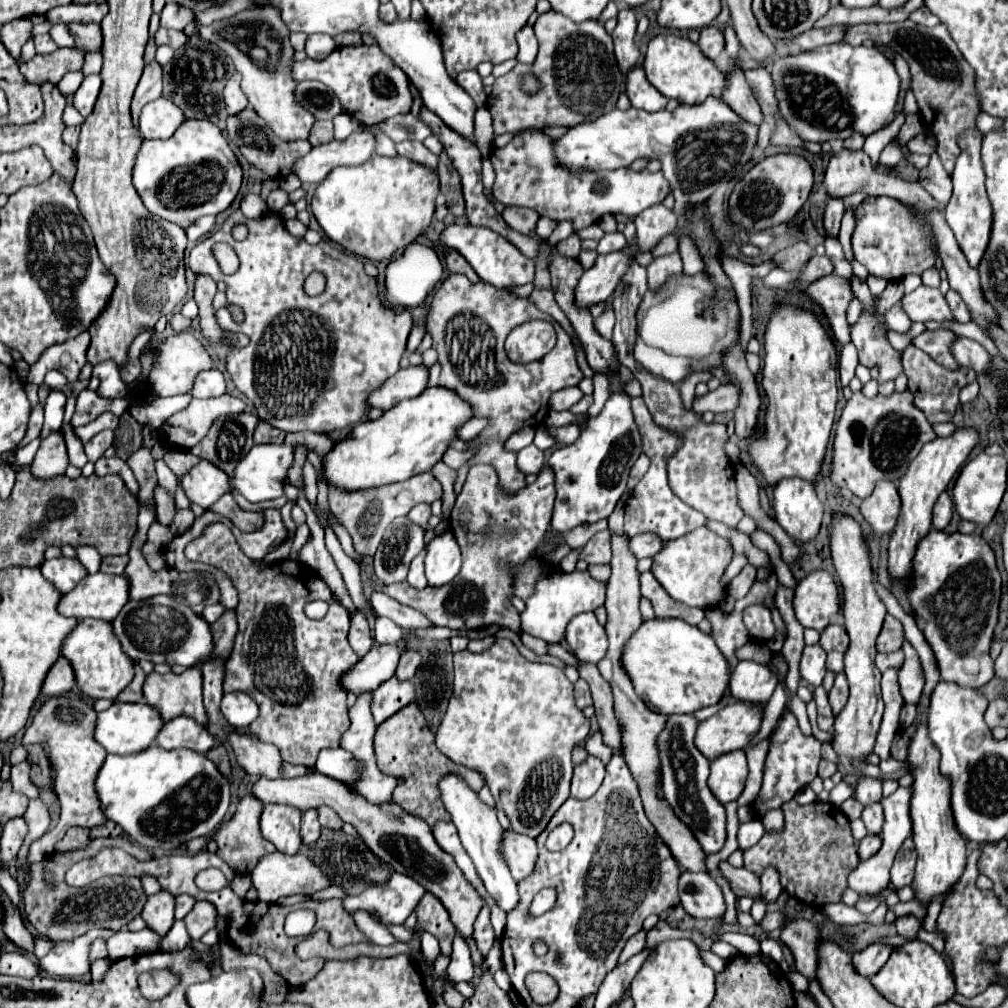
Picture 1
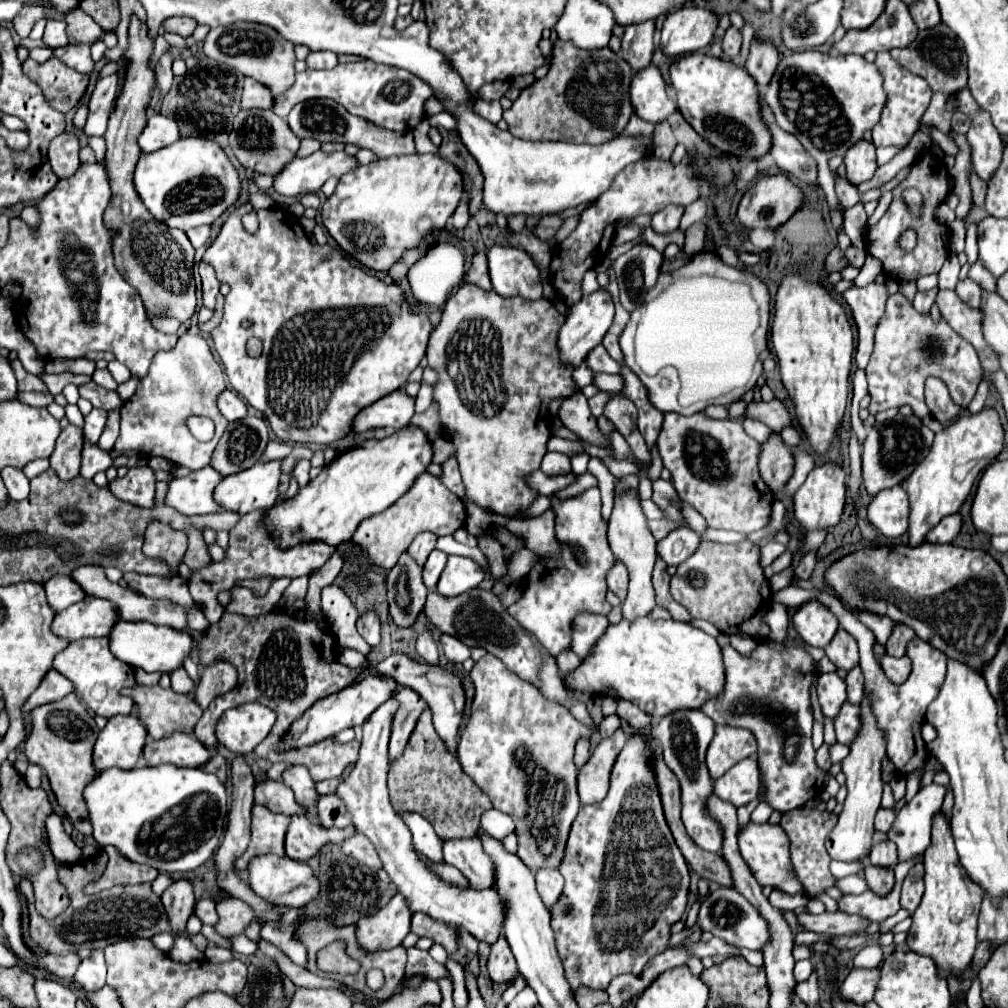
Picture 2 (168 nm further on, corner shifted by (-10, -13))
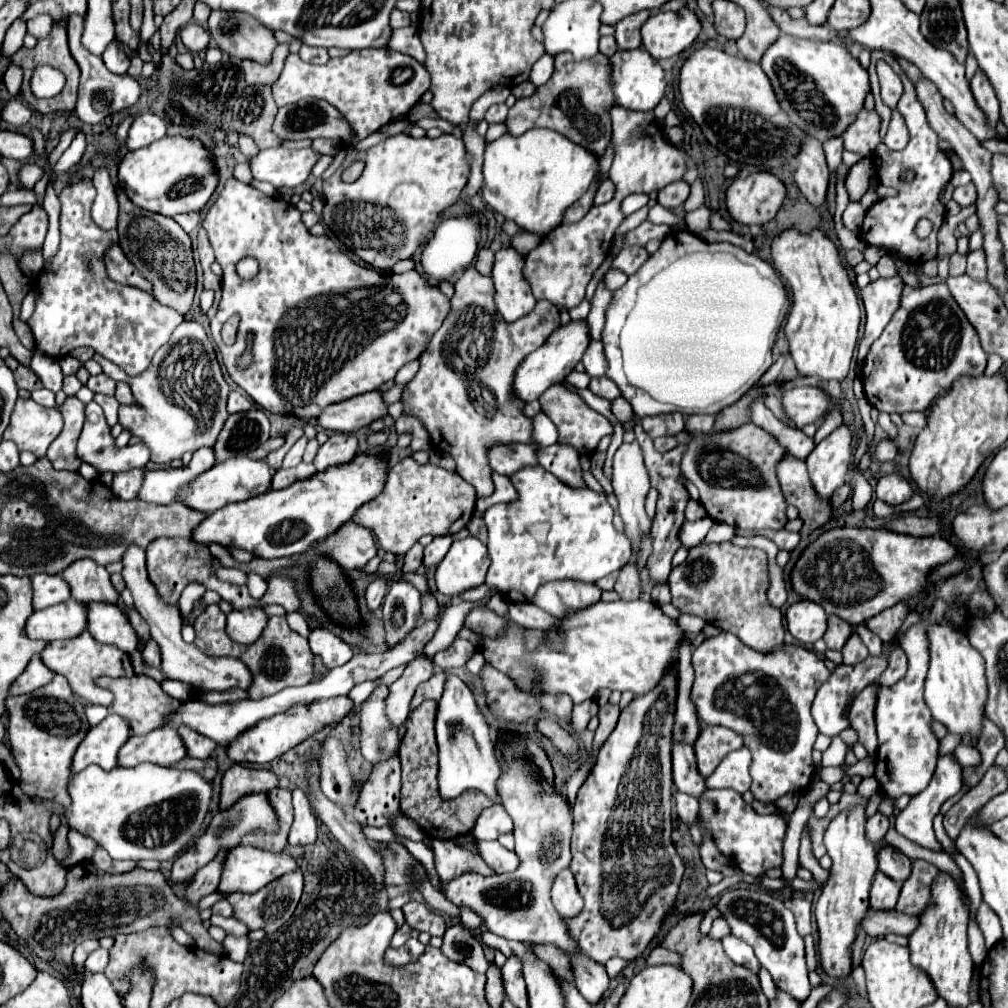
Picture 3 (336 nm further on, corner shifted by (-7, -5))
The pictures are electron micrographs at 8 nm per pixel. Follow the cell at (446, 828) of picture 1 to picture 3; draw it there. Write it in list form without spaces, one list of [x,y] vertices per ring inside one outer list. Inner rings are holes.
[[[471,834],[467,836],[461,836],[455,840],[457,844],[465,844],[465,842],[473,842],[477,846],[477,850],[481,852],[481,858],[493,868],[497,870],[499,874],[501,872],[513,872],[517,870],[519,866],[519,856],[507,848],[503,848],[497,840],[491,840],[491,842],[481,842],[477,838],[473,838]]]

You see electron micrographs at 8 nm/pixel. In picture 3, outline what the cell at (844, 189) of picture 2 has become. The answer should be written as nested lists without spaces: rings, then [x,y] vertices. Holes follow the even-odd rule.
[[[837,136],[837,138],[829,138],[823,142],[823,150],[825,150],[825,156],[827,156],[827,162],[829,162],[829,168],[831,170],[837,170],[837,166],[841,164],[841,154],[843,154],[843,138]]]

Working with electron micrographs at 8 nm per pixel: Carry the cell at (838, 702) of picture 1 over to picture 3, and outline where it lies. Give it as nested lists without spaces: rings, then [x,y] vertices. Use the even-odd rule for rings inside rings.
[[[853,632],[849,636],[849,640],[845,642],[845,648],[841,650],[843,652],[843,664],[855,664],[855,662],[863,662],[869,652],[867,652],[867,646],[861,642],[859,634]]]

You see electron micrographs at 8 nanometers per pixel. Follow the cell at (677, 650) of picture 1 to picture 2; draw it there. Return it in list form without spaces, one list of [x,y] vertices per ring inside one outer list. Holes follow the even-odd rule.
[[[638,618],[636,622],[618,622],[616,626],[608,626],[600,642],[592,648],[592,654],[578,666],[574,674],[566,676],[566,682],[572,690],[586,690],[590,694],[600,694],[604,686],[612,686],[622,698],[660,720],[678,710],[700,710],[708,700],[718,698],[724,692],[724,674],[726,670],[722,664],[720,646],[706,632],[676,620],[656,622],[652,618]]]

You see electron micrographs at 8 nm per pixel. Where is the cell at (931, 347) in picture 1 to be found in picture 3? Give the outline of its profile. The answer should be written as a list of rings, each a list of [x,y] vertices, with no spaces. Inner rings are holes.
[[[905,286],[905,294],[901,298],[901,308],[891,318],[883,334],[871,344],[871,350],[863,362],[863,388],[871,406],[883,412],[925,412],[931,402],[947,392],[953,382],[961,376],[981,376],[987,366],[987,354],[981,348],[979,334],[957,306],[947,286],[927,286],[927,288],[911,288]]]

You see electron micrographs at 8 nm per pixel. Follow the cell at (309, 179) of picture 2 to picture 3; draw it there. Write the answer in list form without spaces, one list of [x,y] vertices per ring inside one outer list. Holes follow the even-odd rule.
[[[267,148],[251,158],[249,166],[255,180],[271,182],[279,188],[295,188],[303,184],[319,160],[319,154],[311,148],[307,150],[287,150],[287,148]]]

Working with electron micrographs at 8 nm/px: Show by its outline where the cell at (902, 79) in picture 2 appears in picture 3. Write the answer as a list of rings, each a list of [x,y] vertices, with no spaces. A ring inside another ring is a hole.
[[[873,50],[871,52],[871,66],[869,66],[869,80],[871,80],[871,88],[873,88],[873,94],[875,94],[875,108],[879,110],[879,114],[883,118],[883,122],[881,122],[881,138],[887,134],[887,126],[889,126],[889,120],[891,120],[891,108],[885,106],[881,102],[881,96],[879,96],[879,80],[877,80],[877,72],[875,72],[875,64],[879,60],[887,60],[887,64],[899,74],[899,78],[903,82],[903,96],[901,96],[897,108],[903,114],[905,122],[907,122],[911,140],[905,146],[905,150],[897,150],[897,152],[889,150],[883,142],[875,148],[875,158],[873,158],[875,160],[875,164],[873,164],[875,174],[879,176],[881,184],[895,188],[897,196],[883,198],[883,200],[875,202],[867,210],[863,226],[861,226],[861,238],[871,246],[879,246],[883,250],[897,252],[897,254],[905,256],[907,262],[911,262],[911,264],[923,264],[923,262],[933,260],[937,256],[937,232],[939,232],[939,228],[941,228],[941,224],[945,220],[945,206],[939,202],[939,192],[951,180],[953,168],[951,168],[951,160],[947,158],[947,154],[937,148],[939,138],[937,138],[935,130],[929,126],[929,122],[927,122],[925,110],[923,110],[923,106],[919,104],[919,100],[915,96],[915,86],[911,84],[911,80],[905,76],[905,72],[901,70],[901,66],[893,58],[893,54]],[[909,168],[915,170],[915,180],[911,184],[905,184],[905,182],[901,182],[901,172],[909,170]],[[921,218],[929,218],[933,222],[933,232],[925,240],[919,240],[915,236],[915,232],[913,232]]]

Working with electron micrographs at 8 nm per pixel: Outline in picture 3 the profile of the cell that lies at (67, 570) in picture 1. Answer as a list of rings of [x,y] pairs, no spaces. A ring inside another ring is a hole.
[[[37,574],[31,578],[33,582],[33,608],[41,610],[53,604],[61,604],[65,600],[69,600],[71,590],[69,584],[59,576],[51,576],[51,574]]]

